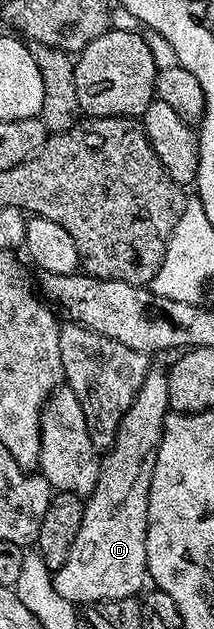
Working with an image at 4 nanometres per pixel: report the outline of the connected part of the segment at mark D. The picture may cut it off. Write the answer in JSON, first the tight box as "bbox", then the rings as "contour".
{"bbox":[53,369,169,605],"contour":[[[163,369],[153,370],[144,375],[133,403],[119,420],[113,445],[100,459],[101,471],[92,493],[88,495],[80,521],[79,531],[67,560],[54,571],[53,586],[60,596],[76,605],[94,605],[111,599],[125,599],[138,595],[148,579],[146,568],[147,511],[150,507],[151,476],[155,476],[155,460],[161,437],[165,431],[165,418],[169,408],[169,376]]]}

